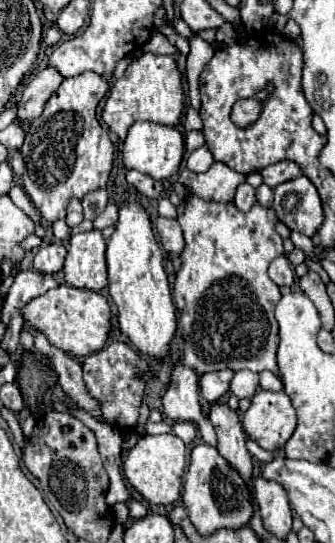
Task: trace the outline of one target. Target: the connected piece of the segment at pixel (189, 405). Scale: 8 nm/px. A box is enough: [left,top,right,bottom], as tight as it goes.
[162,366,216,446]

